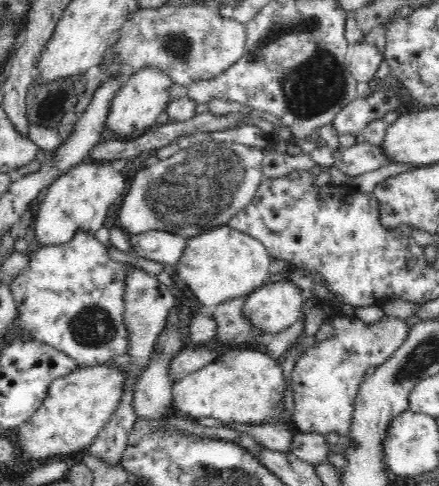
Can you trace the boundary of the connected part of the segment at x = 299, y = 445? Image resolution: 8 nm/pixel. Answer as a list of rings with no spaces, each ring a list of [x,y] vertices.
[[[295,432],[291,451],[299,459],[313,464],[324,464],[331,457],[331,444],[324,434]]]

